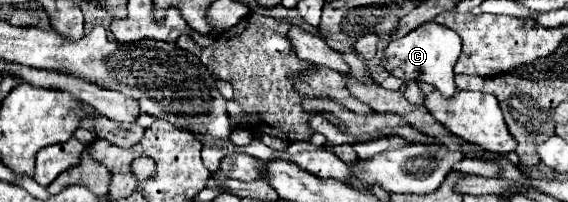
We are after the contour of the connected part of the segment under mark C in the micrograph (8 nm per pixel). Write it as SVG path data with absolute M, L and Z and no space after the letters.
M428 21L428 23L422 23L420 27L412 29L408 35L388 43L388 47L384 51L384 67L402 81L406 81L406 79L424 81L424 83L434 85L444 97L450 97L458 91L454 85L452 69L460 57L460 47L462 47L462 41L456 31L452 31L444 25L438 25L436 21Z

